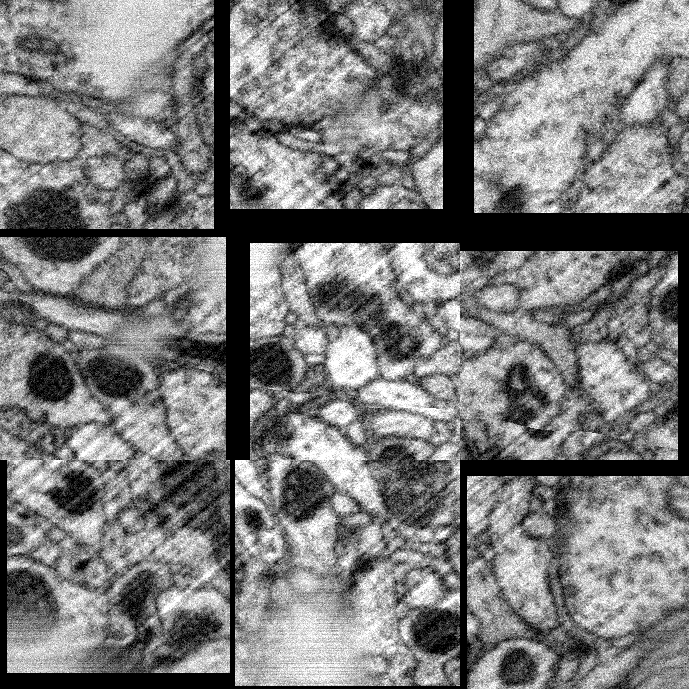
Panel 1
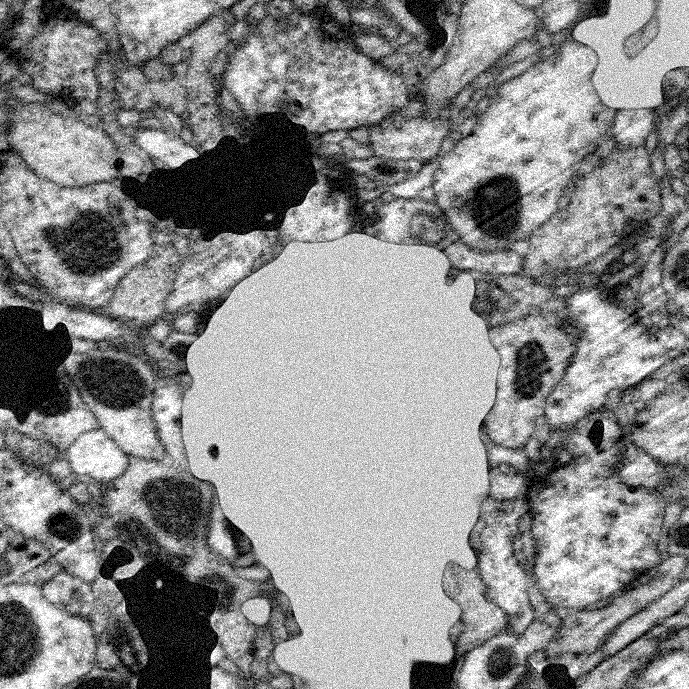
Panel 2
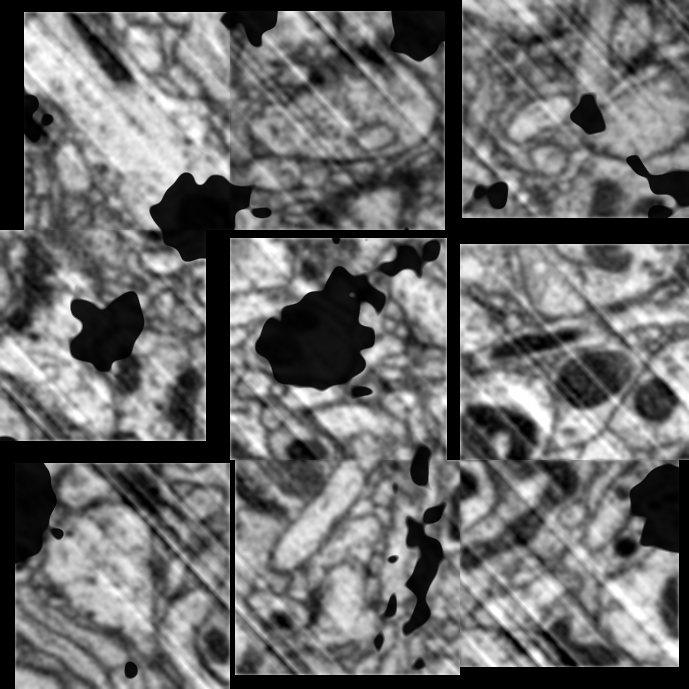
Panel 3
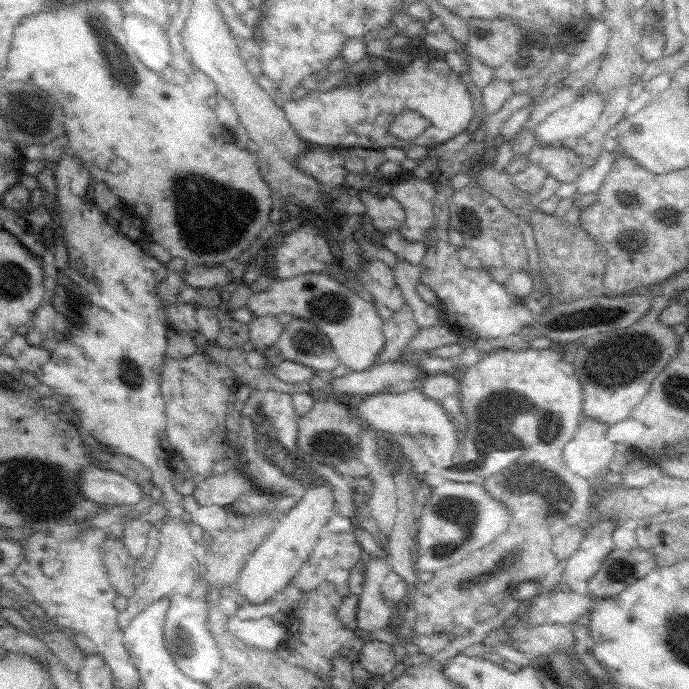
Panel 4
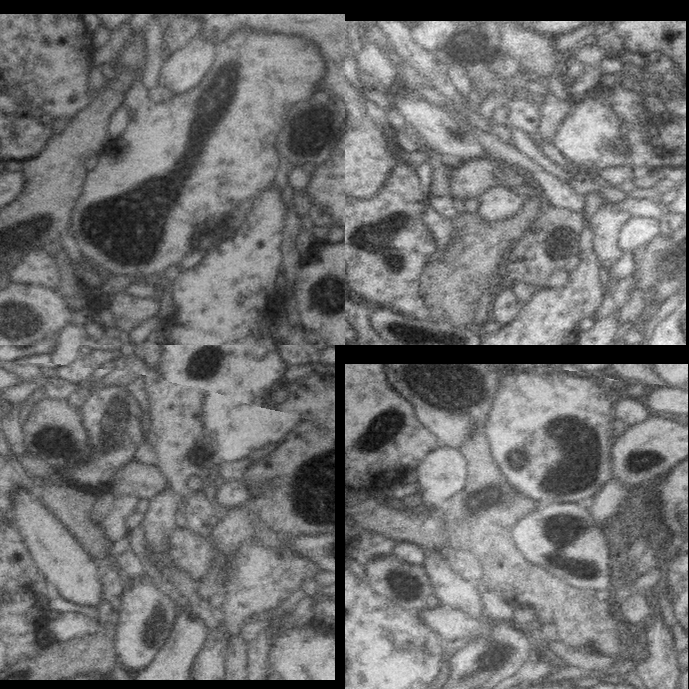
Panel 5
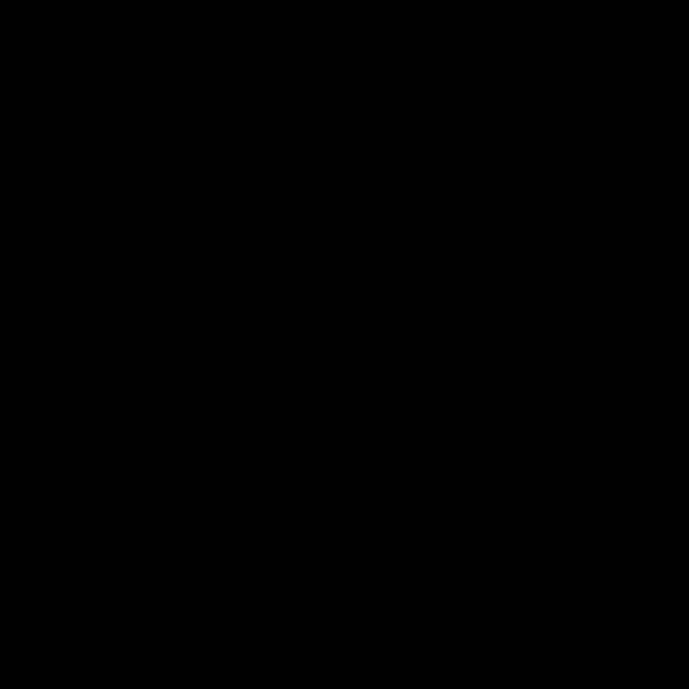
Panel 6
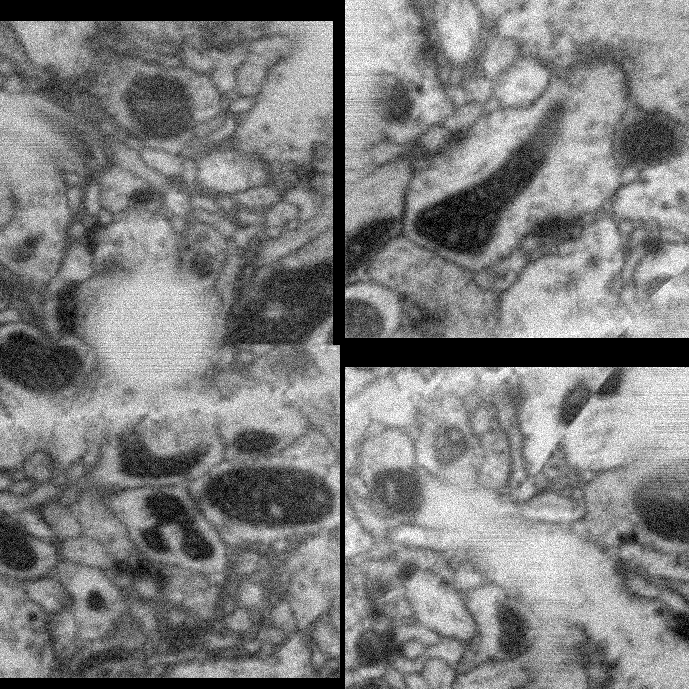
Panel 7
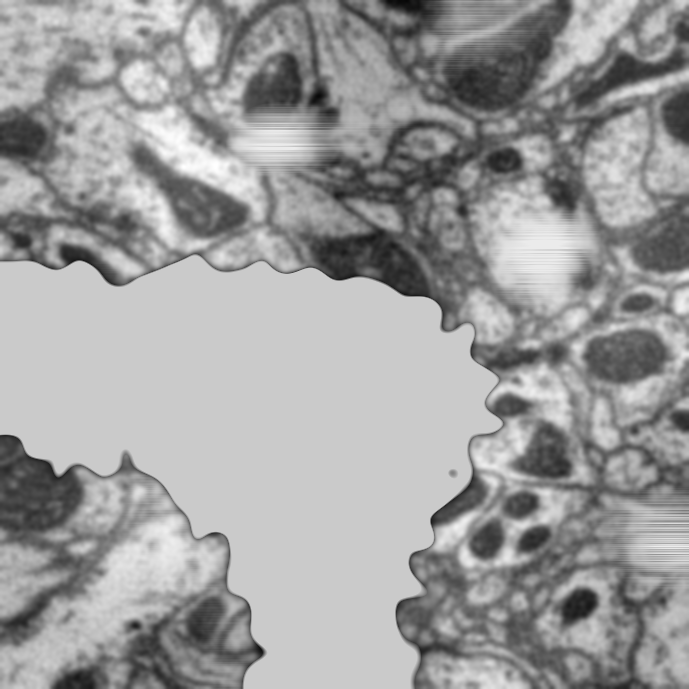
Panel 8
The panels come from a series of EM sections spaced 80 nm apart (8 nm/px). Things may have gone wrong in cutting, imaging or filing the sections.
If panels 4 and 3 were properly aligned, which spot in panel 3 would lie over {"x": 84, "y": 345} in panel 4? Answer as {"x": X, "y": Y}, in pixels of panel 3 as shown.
{"x": 39, "y": 330}

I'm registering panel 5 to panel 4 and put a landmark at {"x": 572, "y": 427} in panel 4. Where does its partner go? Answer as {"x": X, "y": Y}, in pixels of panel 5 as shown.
{"x": 502, "y": 452}

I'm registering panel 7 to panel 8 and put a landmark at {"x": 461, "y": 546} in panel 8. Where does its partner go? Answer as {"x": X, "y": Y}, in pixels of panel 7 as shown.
{"x": 216, "y": 549}

